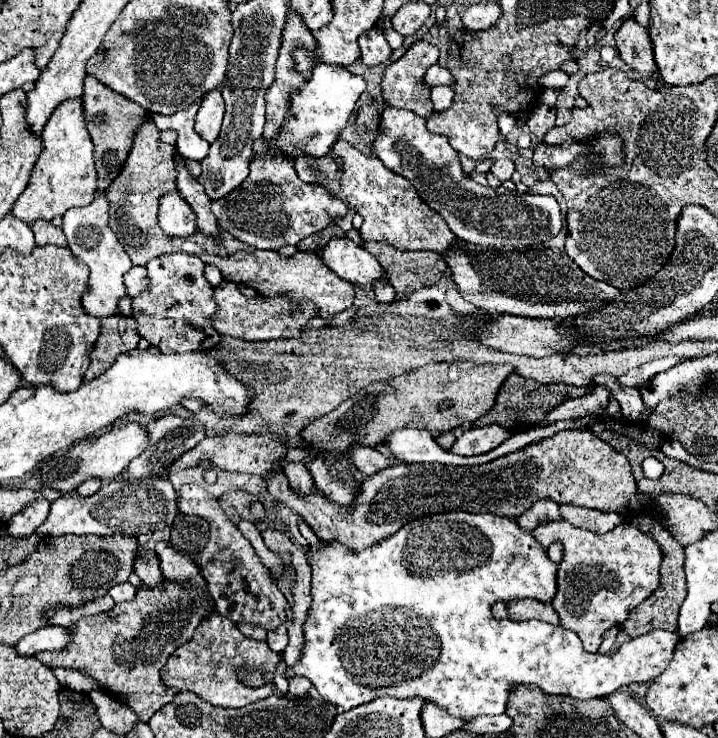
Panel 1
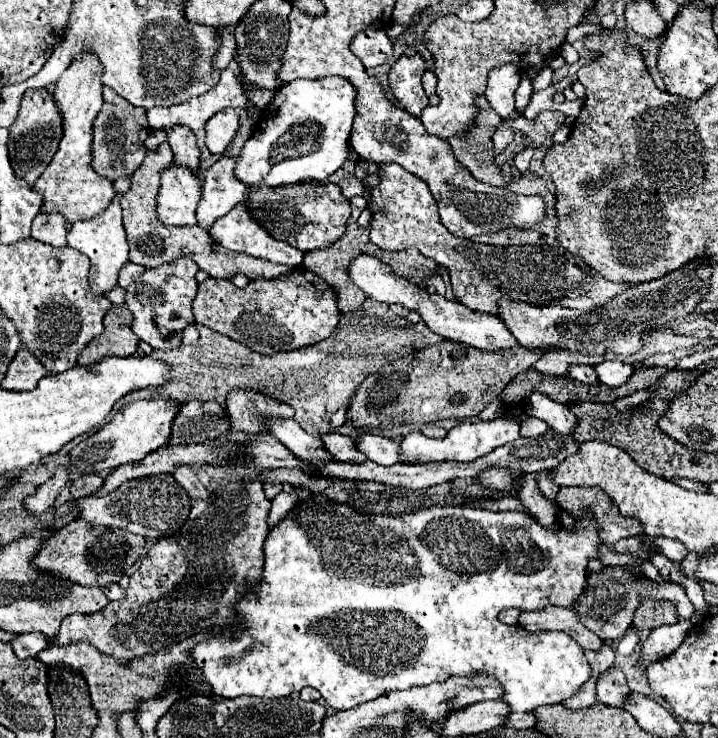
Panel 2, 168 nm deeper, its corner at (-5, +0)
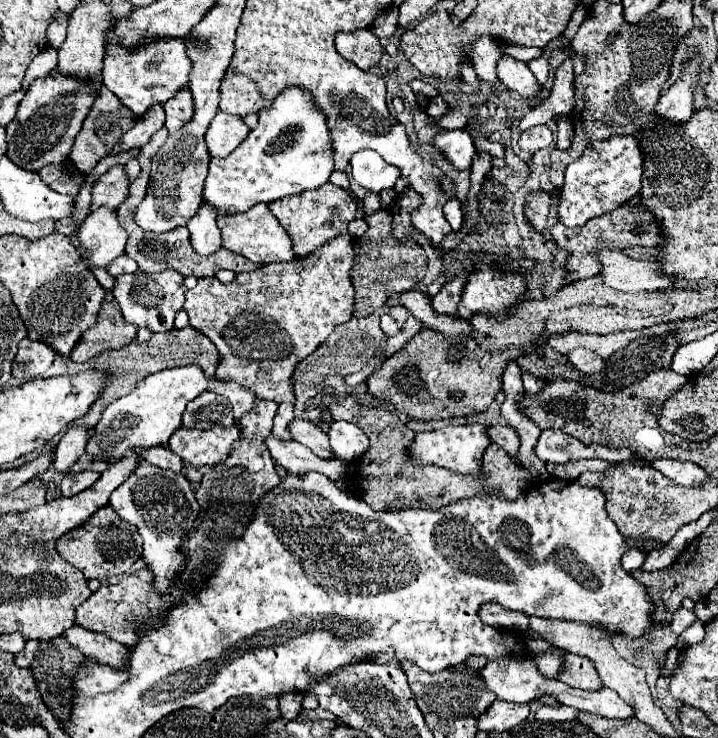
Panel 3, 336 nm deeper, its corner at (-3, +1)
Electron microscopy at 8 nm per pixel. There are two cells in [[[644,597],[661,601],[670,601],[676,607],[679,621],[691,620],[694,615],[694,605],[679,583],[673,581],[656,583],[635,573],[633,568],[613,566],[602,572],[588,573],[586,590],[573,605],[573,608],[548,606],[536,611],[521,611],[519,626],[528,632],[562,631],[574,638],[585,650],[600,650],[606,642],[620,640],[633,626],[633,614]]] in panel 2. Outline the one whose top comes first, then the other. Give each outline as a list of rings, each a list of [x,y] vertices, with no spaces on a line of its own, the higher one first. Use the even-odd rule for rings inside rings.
[[[613,566],[605,568],[602,572],[588,573],[586,590],[573,605],[573,610],[579,616],[580,622],[601,638],[602,641],[611,642],[620,640],[627,634],[628,628],[633,626],[633,614],[636,607],[644,597],[651,597],[661,601],[670,601],[676,607],[679,621],[691,620],[694,615],[694,605],[679,583],[673,581],[656,583],[635,573],[633,568]]]
[[[548,606],[536,611],[521,611],[519,626],[528,632],[562,631],[576,640],[582,652],[598,651],[606,643],[580,622],[573,608]]]

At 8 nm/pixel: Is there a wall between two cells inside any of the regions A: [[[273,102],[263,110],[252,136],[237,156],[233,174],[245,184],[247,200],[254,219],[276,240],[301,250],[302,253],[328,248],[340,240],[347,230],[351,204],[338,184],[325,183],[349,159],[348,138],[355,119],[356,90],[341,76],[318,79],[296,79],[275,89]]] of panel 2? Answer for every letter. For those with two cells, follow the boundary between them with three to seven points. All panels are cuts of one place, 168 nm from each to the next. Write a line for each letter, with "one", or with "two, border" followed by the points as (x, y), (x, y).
A: two, border (323, 182), (291, 183), (276, 187), (255, 185), (248, 189)

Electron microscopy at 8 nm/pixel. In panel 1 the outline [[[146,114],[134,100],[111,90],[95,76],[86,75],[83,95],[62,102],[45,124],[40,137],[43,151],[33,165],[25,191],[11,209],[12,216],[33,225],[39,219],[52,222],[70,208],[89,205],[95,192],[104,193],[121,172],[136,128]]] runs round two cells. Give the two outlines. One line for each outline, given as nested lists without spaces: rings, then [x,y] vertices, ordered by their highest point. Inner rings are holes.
[[[86,75],[83,95],[80,97],[83,106],[83,119],[92,144],[94,144],[94,166],[97,173],[97,191],[104,193],[117,177],[125,159],[131,150],[135,131],[145,119],[146,110],[143,106],[111,90],[100,83],[95,76]]]
[[[80,98],[62,102],[45,124],[40,138],[43,151],[33,165],[25,191],[11,209],[13,217],[28,225],[39,219],[52,222],[53,218],[63,216],[70,208],[87,206],[95,199],[97,191],[94,144],[84,123]]]

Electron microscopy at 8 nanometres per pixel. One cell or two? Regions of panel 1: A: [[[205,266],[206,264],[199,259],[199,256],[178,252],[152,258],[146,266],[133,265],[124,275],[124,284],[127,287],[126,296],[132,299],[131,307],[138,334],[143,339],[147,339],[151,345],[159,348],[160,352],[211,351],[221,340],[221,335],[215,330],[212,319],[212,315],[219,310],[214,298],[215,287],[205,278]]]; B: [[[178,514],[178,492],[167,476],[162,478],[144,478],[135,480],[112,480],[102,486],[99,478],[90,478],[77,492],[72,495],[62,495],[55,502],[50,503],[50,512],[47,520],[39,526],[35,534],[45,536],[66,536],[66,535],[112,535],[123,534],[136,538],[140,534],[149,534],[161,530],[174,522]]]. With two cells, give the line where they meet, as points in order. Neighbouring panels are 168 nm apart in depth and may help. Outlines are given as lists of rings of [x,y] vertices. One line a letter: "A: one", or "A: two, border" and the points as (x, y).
A: two, border (146, 266), (147, 285), (131, 298)
B: two, border (102, 486), (88, 496), (76, 493)

